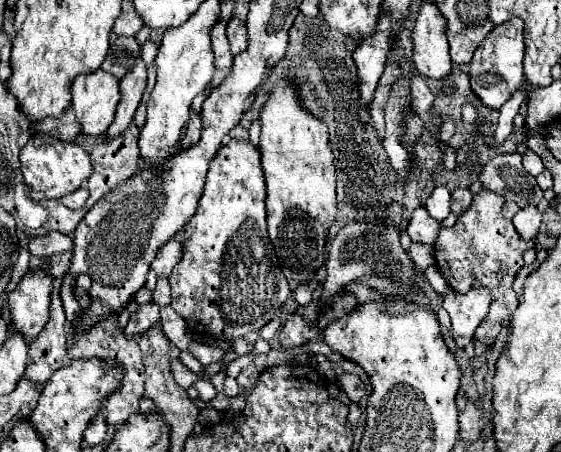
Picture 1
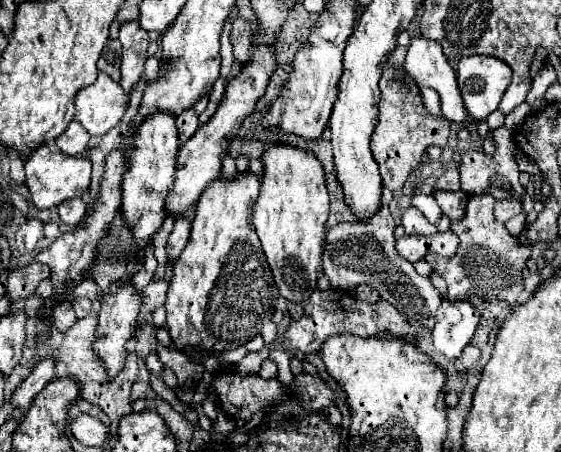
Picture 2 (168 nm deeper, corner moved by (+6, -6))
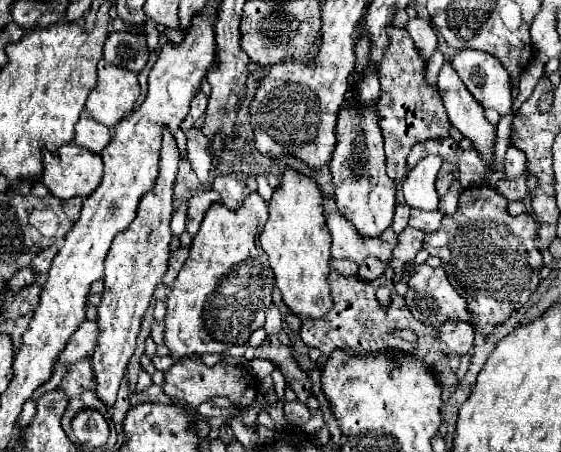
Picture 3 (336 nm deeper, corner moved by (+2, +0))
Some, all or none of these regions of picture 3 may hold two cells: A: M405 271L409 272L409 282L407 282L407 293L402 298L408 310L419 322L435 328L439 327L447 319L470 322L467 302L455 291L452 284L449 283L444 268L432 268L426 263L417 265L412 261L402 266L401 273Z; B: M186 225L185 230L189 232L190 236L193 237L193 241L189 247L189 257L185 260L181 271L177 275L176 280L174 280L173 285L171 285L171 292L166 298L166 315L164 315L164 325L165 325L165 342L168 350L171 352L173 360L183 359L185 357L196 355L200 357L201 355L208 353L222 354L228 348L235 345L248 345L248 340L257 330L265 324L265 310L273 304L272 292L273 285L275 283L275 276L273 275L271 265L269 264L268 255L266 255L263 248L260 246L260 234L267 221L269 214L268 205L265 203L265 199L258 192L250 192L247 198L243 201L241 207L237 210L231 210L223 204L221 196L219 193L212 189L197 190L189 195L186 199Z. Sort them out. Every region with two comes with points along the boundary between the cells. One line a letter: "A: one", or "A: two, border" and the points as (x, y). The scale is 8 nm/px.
A: one
B: two, border (221, 201), (215, 201), (204, 212), (200, 226), (193, 237)

